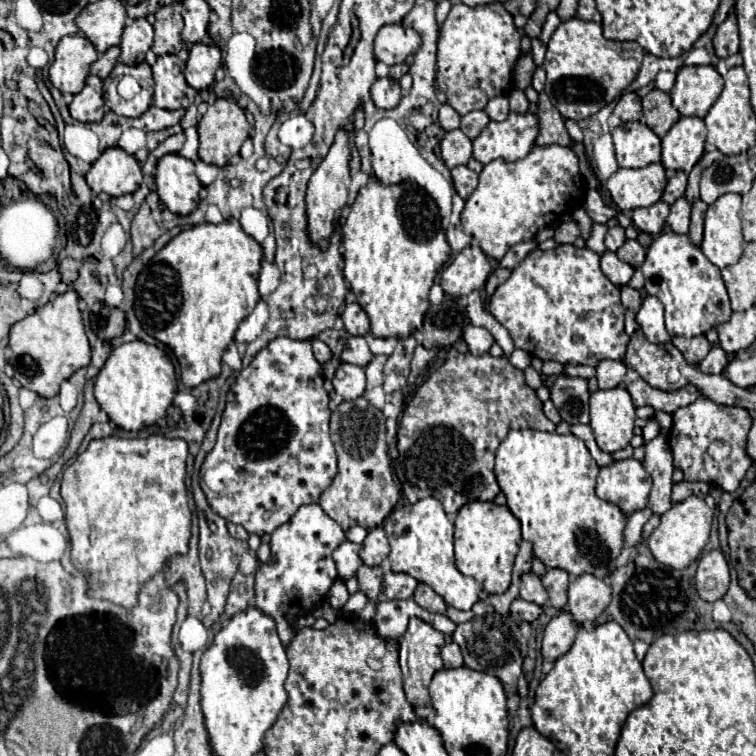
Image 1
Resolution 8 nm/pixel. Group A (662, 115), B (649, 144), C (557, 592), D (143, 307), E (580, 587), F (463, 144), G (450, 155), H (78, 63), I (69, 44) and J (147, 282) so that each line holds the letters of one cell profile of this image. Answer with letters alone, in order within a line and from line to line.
A
B
C
D J
E
F G
H I

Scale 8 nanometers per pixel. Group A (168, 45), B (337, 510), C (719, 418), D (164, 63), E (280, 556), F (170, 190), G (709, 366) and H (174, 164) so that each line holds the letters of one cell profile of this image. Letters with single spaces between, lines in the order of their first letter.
A
B
C
D
E
F H
G

